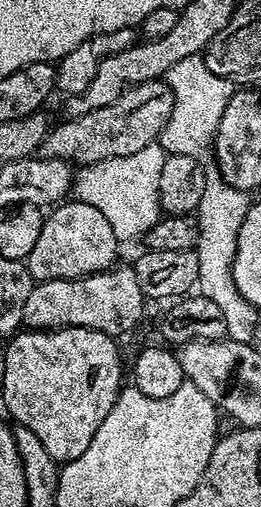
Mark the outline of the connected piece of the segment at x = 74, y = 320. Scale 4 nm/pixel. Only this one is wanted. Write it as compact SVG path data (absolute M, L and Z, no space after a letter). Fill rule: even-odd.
M113 267L106 273L95 273L73 281L41 281L33 284L30 299L26 301L24 325L29 330L86 327L109 333L114 338L119 338L120 333L130 332L144 313L146 298L135 268L120 268Z

